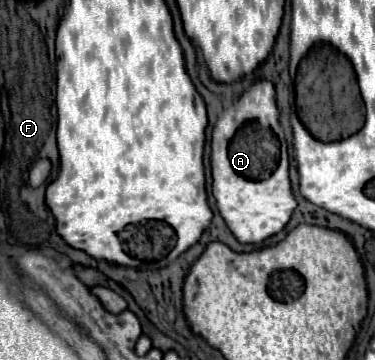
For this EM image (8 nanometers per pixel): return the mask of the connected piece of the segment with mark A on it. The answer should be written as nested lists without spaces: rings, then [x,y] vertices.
[[[257,79],[229,109],[225,109],[211,139],[213,195],[221,217],[241,243],[261,243],[279,233],[291,219],[297,201],[289,181],[287,143],[279,123],[275,87]]]

